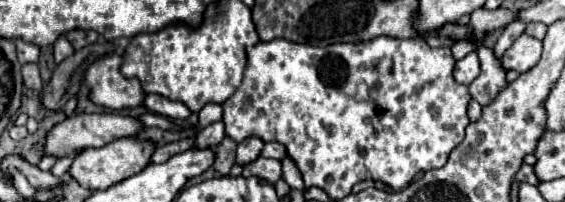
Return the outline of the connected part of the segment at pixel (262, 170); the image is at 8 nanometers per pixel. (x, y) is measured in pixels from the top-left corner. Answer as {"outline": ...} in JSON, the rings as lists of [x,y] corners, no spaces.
{"outline":[[[259,156],[255,162],[243,166],[243,176],[257,176],[269,184],[275,184],[281,178],[281,162]]]}

